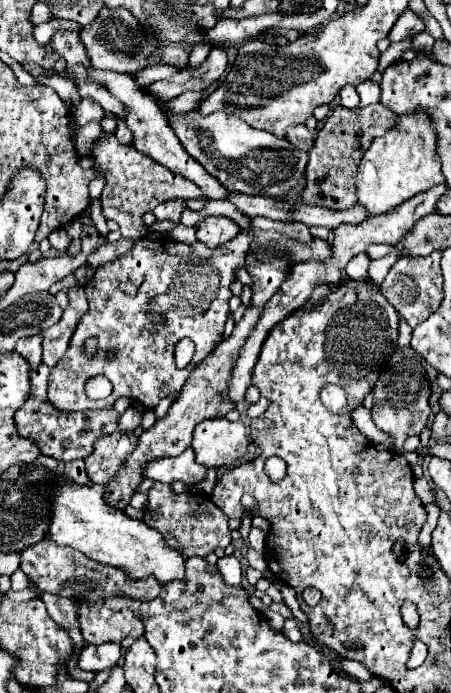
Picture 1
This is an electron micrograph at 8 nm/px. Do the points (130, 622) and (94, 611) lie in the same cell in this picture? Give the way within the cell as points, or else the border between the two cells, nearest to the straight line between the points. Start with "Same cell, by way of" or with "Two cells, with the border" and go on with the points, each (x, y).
Same cell, by way of (104, 626)

